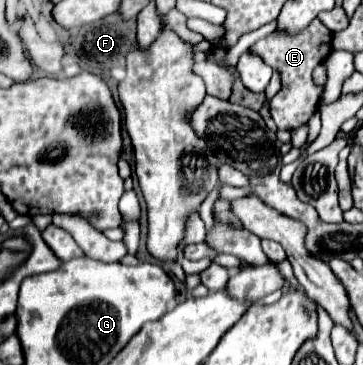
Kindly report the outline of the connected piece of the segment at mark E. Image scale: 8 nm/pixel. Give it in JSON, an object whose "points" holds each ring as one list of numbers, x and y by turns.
{"points":[[311,21,311,25,301,31,297,37,287,37,279,33,271,33,269,37,257,41,251,51,259,53,263,61,275,69,281,77,281,89,277,95,269,101,271,107,271,117,279,129,289,129,295,131,301,125,307,125,311,115,317,111,321,95,323,95,323,85,315,85,313,81,313,69,321,65,329,55,331,55,331,31,319,21]]}

